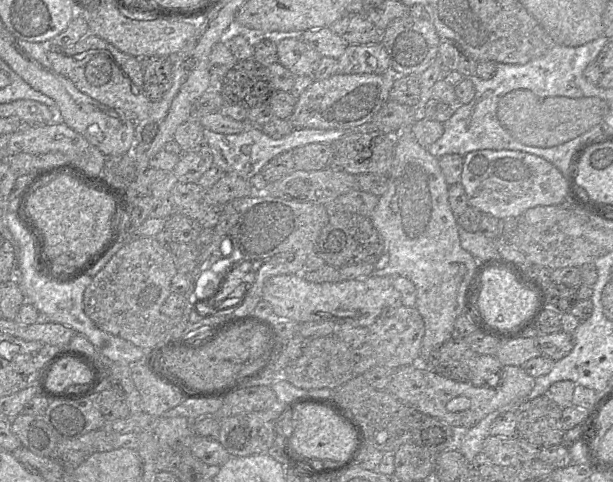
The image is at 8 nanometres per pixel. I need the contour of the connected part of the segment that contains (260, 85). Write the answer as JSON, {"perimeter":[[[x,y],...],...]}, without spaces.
{"perimeter":[[[254,58],[237,60],[222,79],[221,95],[224,104],[236,104],[246,108],[259,106],[263,103],[270,105],[270,99],[275,93],[272,82],[269,79],[268,66],[264,66]]]}

